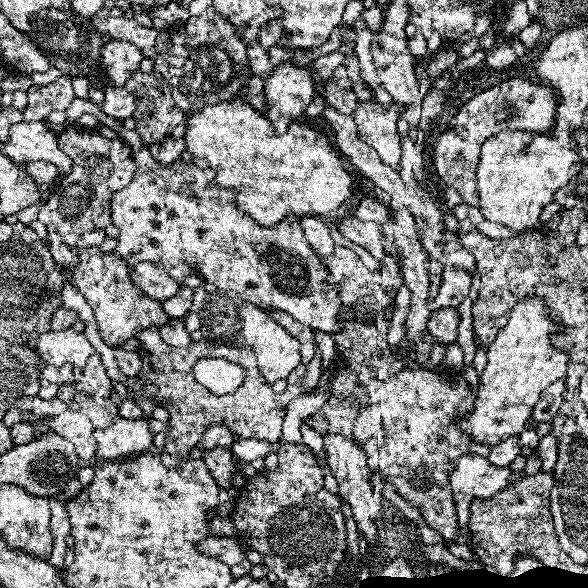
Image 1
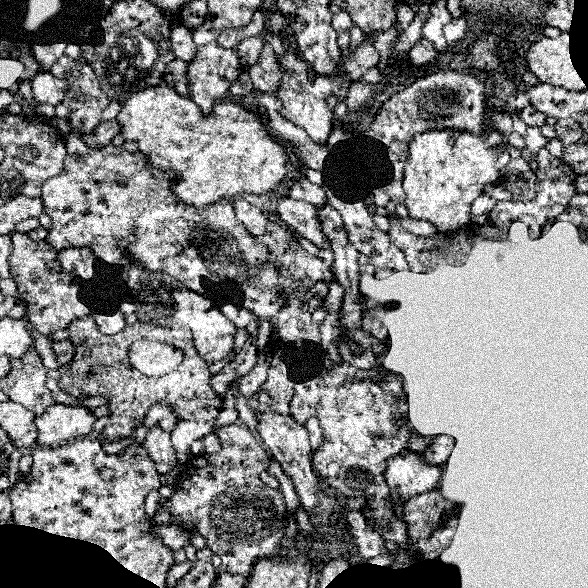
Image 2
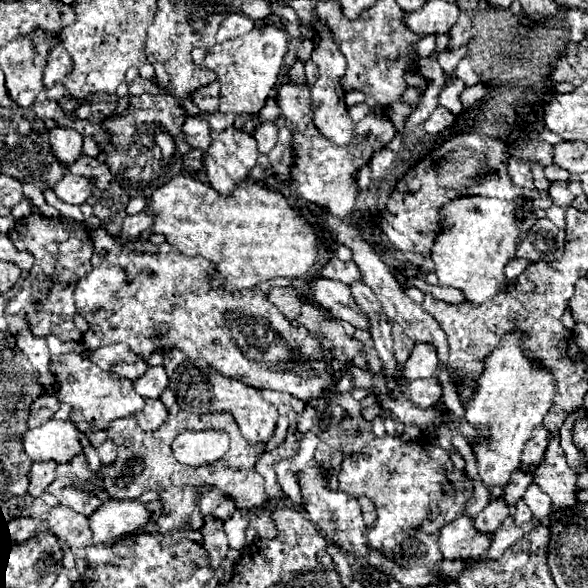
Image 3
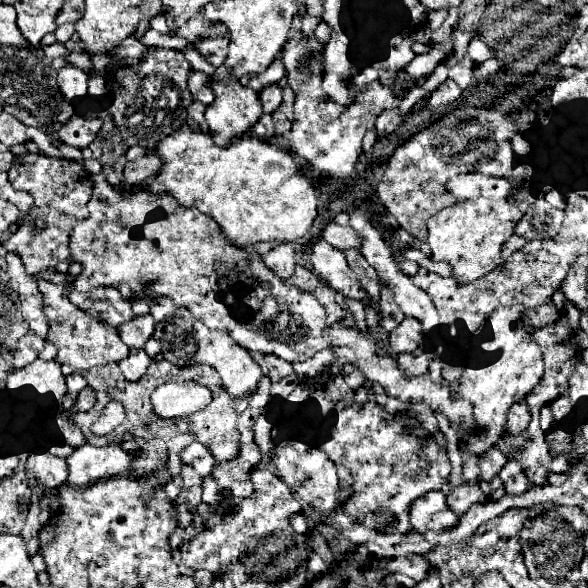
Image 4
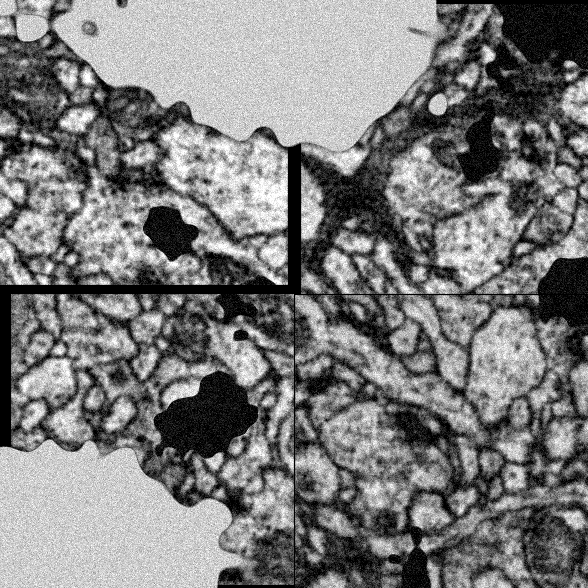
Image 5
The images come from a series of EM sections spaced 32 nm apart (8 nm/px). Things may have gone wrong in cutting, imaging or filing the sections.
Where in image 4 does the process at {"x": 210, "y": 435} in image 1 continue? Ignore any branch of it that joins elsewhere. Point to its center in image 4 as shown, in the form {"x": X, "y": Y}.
{"x": 199, "y": 457}

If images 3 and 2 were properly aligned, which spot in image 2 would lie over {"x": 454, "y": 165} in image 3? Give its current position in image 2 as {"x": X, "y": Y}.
{"x": 433, "y": 99}

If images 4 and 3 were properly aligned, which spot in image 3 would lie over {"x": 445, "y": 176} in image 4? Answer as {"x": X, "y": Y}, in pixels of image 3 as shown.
{"x": 445, "y": 203}

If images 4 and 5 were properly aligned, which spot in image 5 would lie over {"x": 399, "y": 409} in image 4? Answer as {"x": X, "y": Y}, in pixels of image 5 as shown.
{"x": 400, "y": 409}

